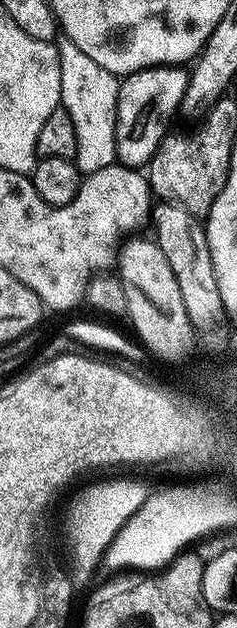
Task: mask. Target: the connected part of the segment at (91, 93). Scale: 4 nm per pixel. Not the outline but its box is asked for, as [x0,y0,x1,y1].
[56,37,119,176]

